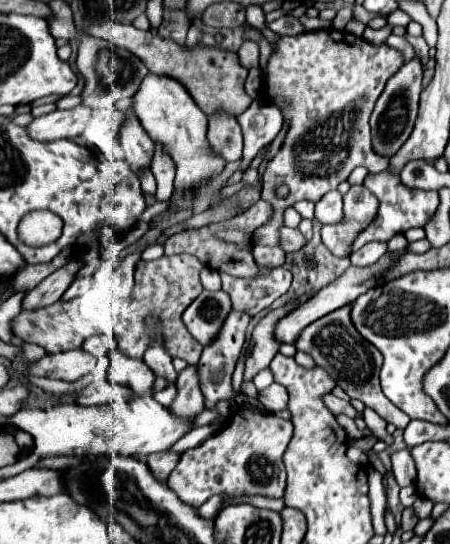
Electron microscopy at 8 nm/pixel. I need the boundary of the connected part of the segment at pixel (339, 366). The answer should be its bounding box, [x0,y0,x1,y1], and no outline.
[294,303,410,429]

